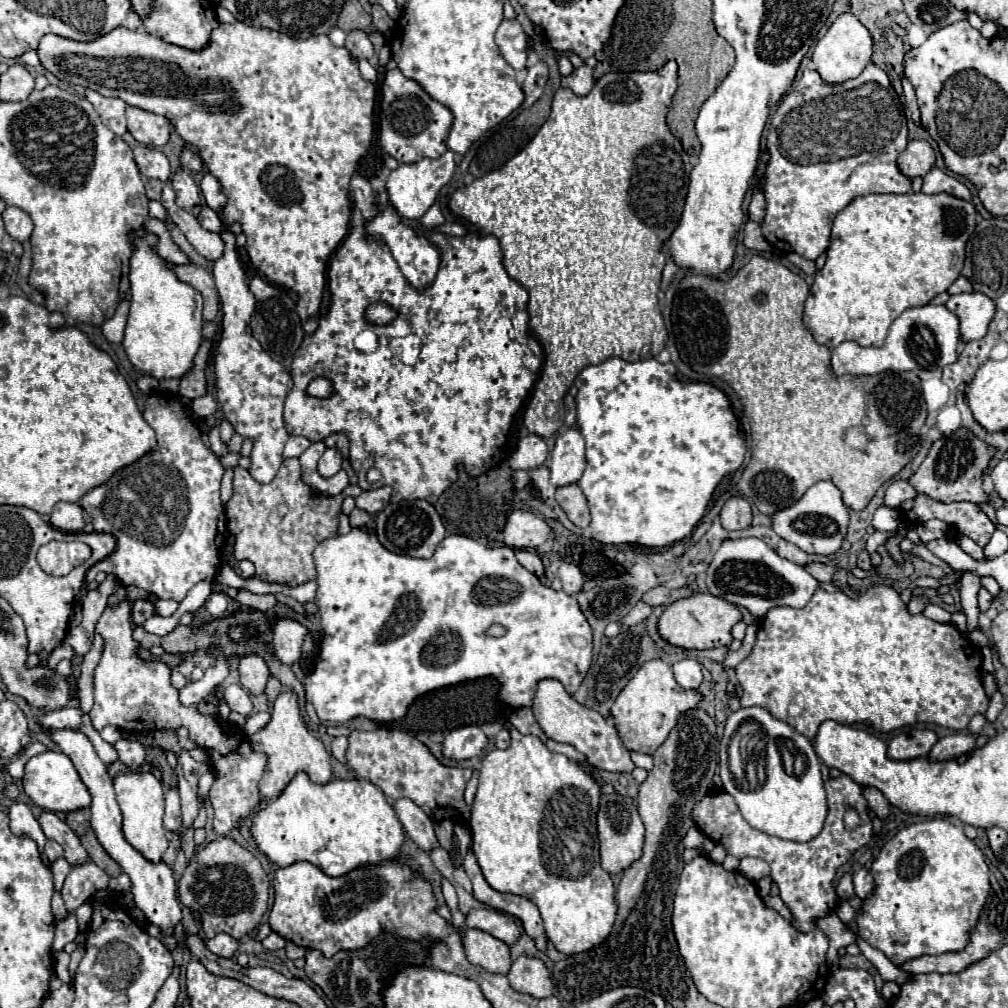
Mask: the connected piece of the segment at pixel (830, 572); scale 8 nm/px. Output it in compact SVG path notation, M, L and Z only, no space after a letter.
M809 564L809 566L805 566L805 570L813 576L813 578L817 578L819 582L831 582L833 580L833 576L841 570L837 564Z

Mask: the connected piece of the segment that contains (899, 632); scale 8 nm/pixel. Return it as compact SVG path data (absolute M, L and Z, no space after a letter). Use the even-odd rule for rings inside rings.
M889 586L869 588L859 598L849 598L841 590L829 592L829 590L819 588L819 590L815 590L815 594L809 600L809 604L805 608L801 608L801 610L787 608L787 606L771 608L767 612L763 624L759 626L757 640L755 640L755 646L753 646L751 654L735 668L735 672L737 672L737 680L739 680L741 688L743 688L741 706L763 706L775 718L787 722L789 726L795 726L795 730L799 734L807 736L809 740L815 738L819 724L825 722L825 720L835 720L839 724L863 724L863 726L879 730L879 732L891 732L891 730L897 730L897 728L903 728L903 726L911 726L917 720L919 722L935 722L935 724L947 726L951 730L965 730L967 724L969 724L969 720L975 714L985 714L987 706L989 706L989 698L985 696L983 684L979 680L979 674L981 674L981 654L979 654L979 648L969 638L961 636L957 632L957 628L951 626L951 624L937 624L937 622L929 620L923 614L917 614L917 616L909 614L907 608L905 608L905 602Z

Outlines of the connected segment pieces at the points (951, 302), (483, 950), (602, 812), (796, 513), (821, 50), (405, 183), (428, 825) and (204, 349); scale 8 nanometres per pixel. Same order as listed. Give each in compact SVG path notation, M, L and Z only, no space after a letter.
M955 294L949 296L945 306L959 318L959 334L963 342L981 340L989 332L995 316L995 302L985 294Z
M465 930L463 936L463 948L465 956L471 964L481 966L487 972L499 972L507 974L511 960L509 960L509 946L497 938L493 938L487 932L481 930Z
M603 794L597 812L597 830L599 830L599 846L601 846L601 866L609 874L617 874L625 870L633 860L641 856L645 828L633 798L619 794Z
M829 480L817 482L795 504L791 504L771 516L771 528L783 540L795 544L797 548L801 548L807 554L823 554L823 556L833 556L841 548L847 522L849 522L849 514L841 500L841 492Z
M841 14L829 26L827 34L817 42L811 60L815 64L815 70L827 84L841 84L845 80L857 78L863 72L863 68L871 62L871 52L869 30L853 14Z
M447 150L443 156L439 158L423 158L415 164L399 164L399 168L395 168L389 178L387 178L387 196L389 196L389 204L403 216L403 218L421 218L429 206L435 202L439 190L451 180L455 170L455 154L451 150Z
M399 798L393 802L393 810L397 812L397 818L401 820L405 832L413 838L413 842L421 850L433 850L435 844L435 832L431 818L409 798Z
M203 342L199 348L199 354L195 356L195 362L191 366L191 370L181 378L181 386L179 386L179 396L187 398L187 400L195 400L199 396L205 394L205 360L209 354L211 342Z

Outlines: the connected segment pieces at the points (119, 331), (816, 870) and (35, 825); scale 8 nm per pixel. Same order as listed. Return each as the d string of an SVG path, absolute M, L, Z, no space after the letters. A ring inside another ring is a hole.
M125 298L119 308L115 310L115 316L111 320L107 320L101 330L103 330L103 336L113 342L113 338L123 338L123 328L125 328L125 320L127 320L127 312L129 312L129 298Z
M841 774L837 778L829 778L825 782L827 795L828 813L825 820L825 828L821 834L805 844L773 838L765 832L759 832L749 826L749 822L741 816L733 796L729 794L715 794L705 796L693 810L695 824L699 830L709 836L713 842L723 844L729 854L751 854L757 858L763 858L771 866L771 878L779 886L779 896L783 904L789 908L793 916L793 926L799 932L809 932L815 928L815 920L827 916L833 908L837 908L839 898L833 886L837 868L841 868L851 854L865 846L871 840L871 816L867 800L863 798L863 790L859 784L855 784L847 774ZM847 810L857 810L861 816L861 824L853 830L849 830L843 822L843 816Z
M15 802L15 804L9 808L9 820L11 820L11 830L13 830L15 834L27 834L27 836L31 836L31 838L37 842L39 850L43 850L47 838L45 838L39 822L35 820L35 816L33 816L33 812L29 810L27 804Z

